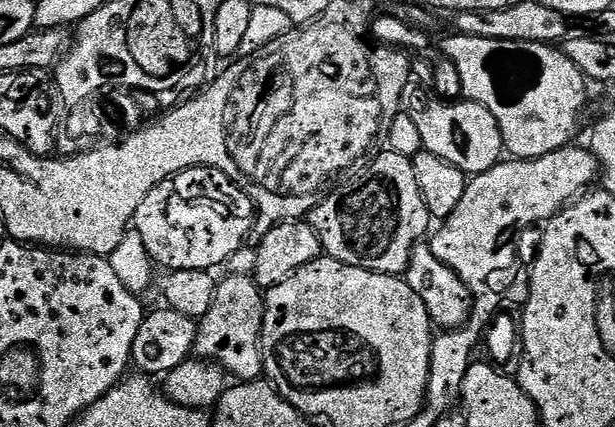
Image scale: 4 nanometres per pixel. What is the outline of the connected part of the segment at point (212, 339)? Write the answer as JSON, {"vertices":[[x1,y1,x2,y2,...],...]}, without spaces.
{"vertices":[[222,276,207,315,197,321,197,338,193,344,196,356,220,365,230,378,238,382,258,380,265,371,261,354,264,314,265,293,252,277]]}

